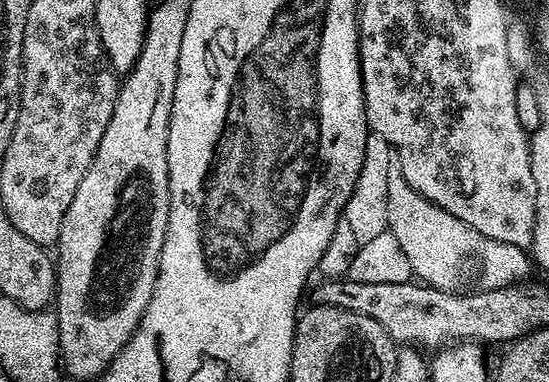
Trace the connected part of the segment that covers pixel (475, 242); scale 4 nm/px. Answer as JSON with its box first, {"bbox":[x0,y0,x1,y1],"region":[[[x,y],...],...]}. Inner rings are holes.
{"bbox":[386,156,530,291],"region":[[[395,156],[390,160],[386,183],[386,212],[388,231],[394,240],[398,240],[402,252],[406,252],[413,275],[425,286],[459,291],[468,274],[468,262],[473,262],[480,269],[479,285],[485,290],[497,290],[529,277],[530,258],[525,251],[519,250],[514,244],[502,244],[474,232],[474,228],[462,224],[458,216],[450,216],[450,212],[438,208],[438,204],[414,192],[414,188],[406,184],[406,176],[402,176],[402,164]]]}

